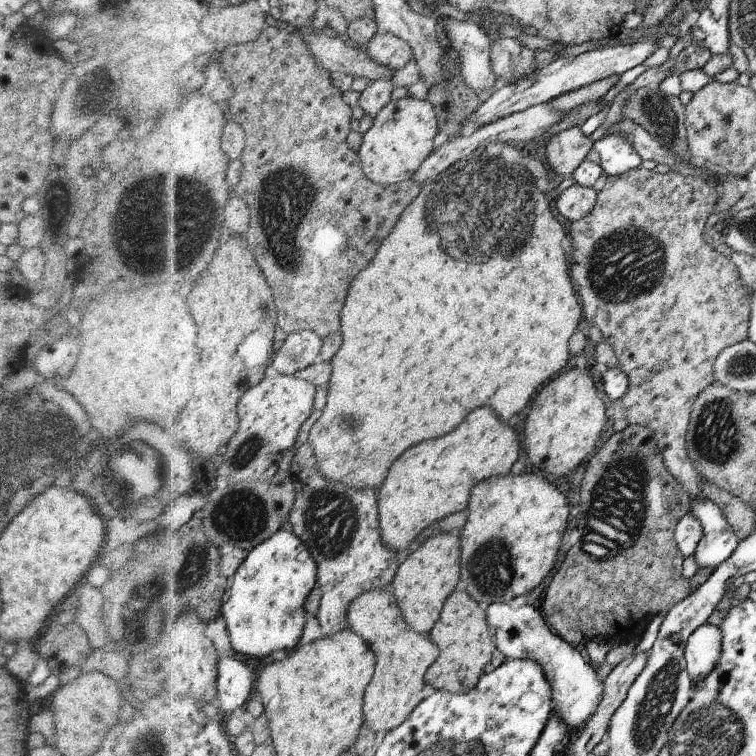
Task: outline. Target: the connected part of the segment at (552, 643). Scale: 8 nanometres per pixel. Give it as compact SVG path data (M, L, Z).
M493 602L490 610L490 628L497 634L498 651L507 659L534 659L540 663L550 682L553 695L553 714L568 726L568 736L579 732L598 708L603 697L603 681L600 680L597 669L590 664L580 648L567 643L557 636L546 625L544 614L533 605L524 604L520 608L512 608L509 603Z

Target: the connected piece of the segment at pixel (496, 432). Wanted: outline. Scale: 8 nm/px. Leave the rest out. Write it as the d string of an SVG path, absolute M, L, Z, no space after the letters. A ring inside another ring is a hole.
M478 408L458 430L444 438L436 438L430 442L422 442L408 450L390 472L390 478L386 480L386 486L379 492L379 506L381 511L381 529L383 538L390 550L400 554L402 558L410 555L416 547L416 538L427 526L450 516L461 510L466 510L472 497L473 488L486 479L506 476L512 468L512 464L520 456L520 432L514 426L504 426L498 416L490 408Z

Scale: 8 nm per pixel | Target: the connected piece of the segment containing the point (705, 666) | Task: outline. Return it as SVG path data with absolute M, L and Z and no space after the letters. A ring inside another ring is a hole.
M708 621L701 624L686 640L684 658L694 688L713 672L721 658L721 627Z

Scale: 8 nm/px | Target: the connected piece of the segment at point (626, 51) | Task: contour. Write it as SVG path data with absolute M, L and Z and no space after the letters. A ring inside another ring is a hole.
M660 31L656 36L646 36L640 38L632 44L616 45L606 49L596 49L594 51L586 51L575 57L558 56L545 67L533 70L532 73L518 79L511 85L506 85L496 90L488 98L483 99L483 105L475 112L475 114L463 125L464 133L477 129L482 125L495 122L496 118L502 119L510 116L512 113L524 111L528 107L548 103L558 96L576 90L602 80L612 74L624 74L627 70L641 65L645 60L656 52L660 38L666 35L666 31Z

